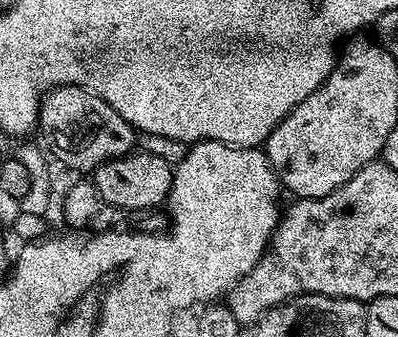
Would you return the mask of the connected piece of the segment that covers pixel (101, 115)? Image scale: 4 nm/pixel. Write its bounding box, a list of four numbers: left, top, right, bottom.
[38,85,136,175]

